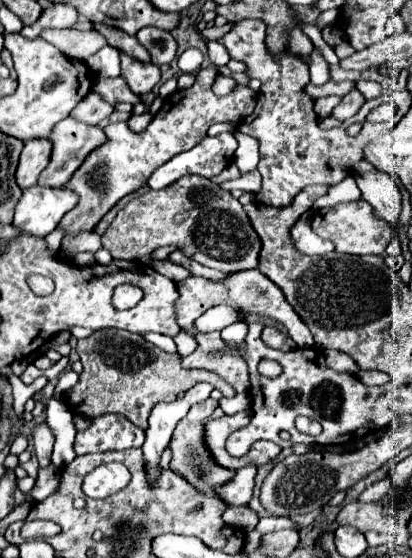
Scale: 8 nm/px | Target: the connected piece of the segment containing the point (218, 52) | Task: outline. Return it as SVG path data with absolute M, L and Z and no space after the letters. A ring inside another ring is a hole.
M211 41L209 43L209 59L211 59L211 63L213 65L217 65L217 67L223 67L223 65L227 65L229 63L229 53L227 53L227 49L221 45L221 43L217 43L217 41Z

